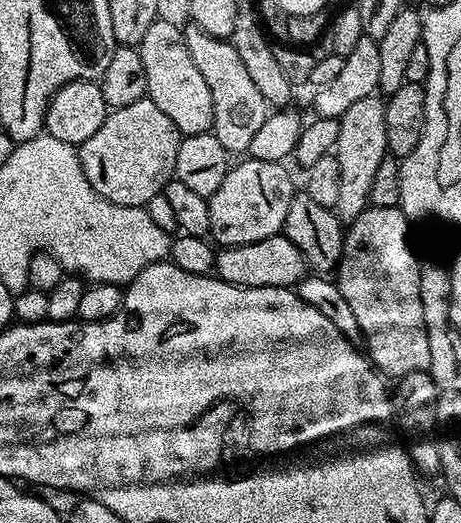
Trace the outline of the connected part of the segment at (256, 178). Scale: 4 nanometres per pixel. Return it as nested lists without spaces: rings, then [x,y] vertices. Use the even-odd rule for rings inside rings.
[[[248,157],[247,162],[239,162],[230,167],[221,180],[221,188],[213,192],[209,200],[209,224],[211,225],[210,237],[219,241],[220,247],[240,246],[241,244],[253,244],[257,240],[271,238],[280,233],[285,222],[285,212],[291,203],[291,195],[296,193],[297,186],[291,183],[291,174],[286,170],[283,162],[270,162],[269,160],[257,160]]]

